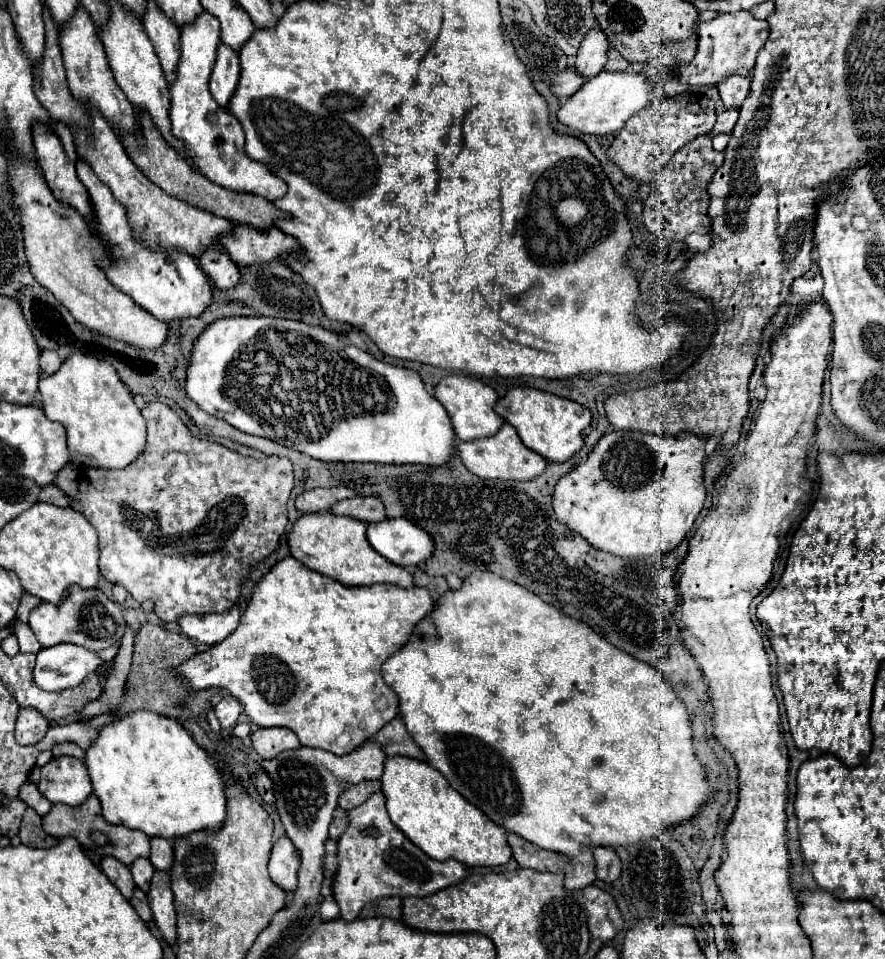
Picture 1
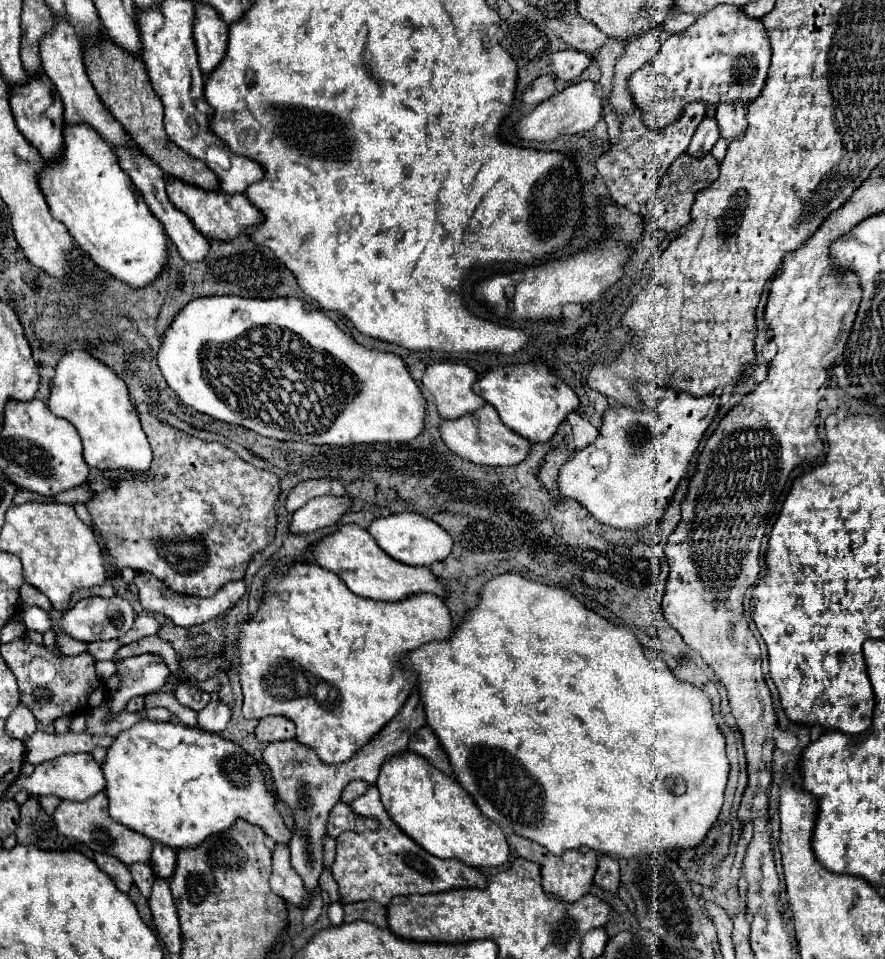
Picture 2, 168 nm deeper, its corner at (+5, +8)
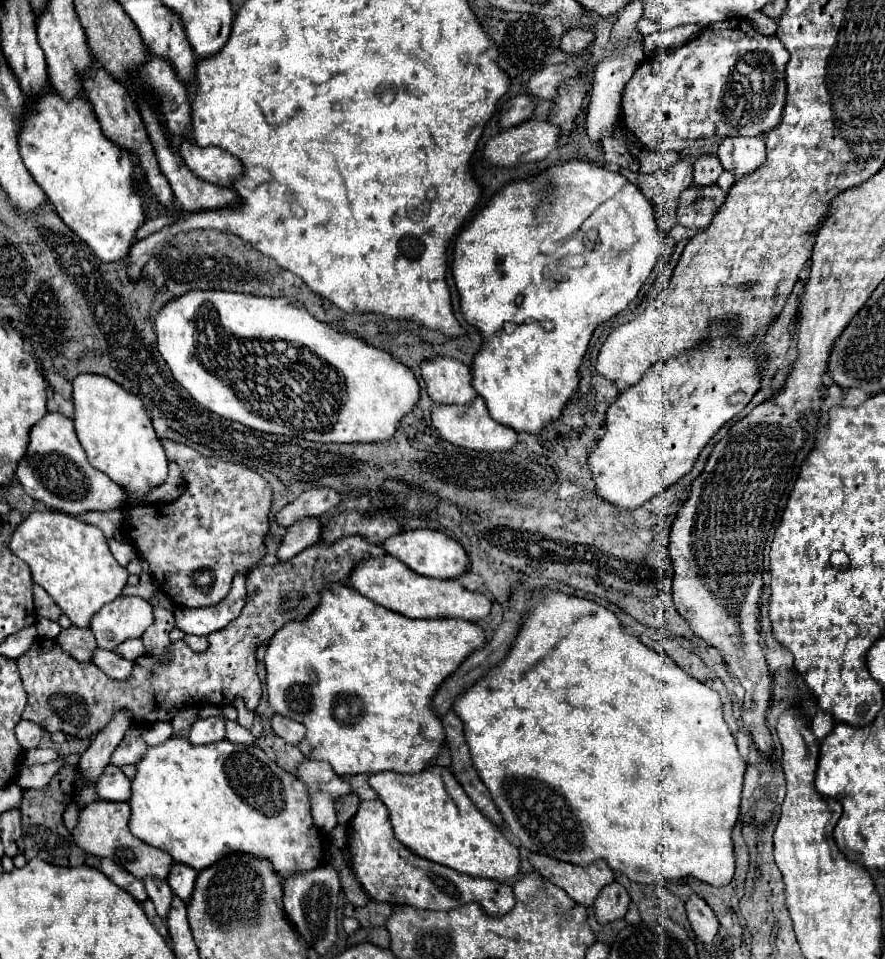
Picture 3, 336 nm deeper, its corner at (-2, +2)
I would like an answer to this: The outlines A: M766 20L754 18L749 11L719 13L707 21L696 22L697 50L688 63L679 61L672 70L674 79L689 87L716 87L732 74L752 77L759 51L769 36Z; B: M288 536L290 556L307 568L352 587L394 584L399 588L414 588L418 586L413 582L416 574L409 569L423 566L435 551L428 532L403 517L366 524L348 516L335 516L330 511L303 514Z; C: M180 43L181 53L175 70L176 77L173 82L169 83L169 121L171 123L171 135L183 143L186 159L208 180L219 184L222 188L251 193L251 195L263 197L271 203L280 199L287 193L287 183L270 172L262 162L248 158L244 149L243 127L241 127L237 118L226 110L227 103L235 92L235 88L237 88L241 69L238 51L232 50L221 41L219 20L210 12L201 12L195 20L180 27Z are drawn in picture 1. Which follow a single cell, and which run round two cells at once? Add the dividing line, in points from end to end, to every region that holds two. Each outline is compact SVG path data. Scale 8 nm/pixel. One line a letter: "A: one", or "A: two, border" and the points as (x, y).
A: one
B: two, border (368, 524), (365, 531), (368, 543), (390, 561), (408, 569)
C: two, border (221, 41), (216, 47), (214, 63), (208, 77), (208, 89), (213, 99), (225, 108)

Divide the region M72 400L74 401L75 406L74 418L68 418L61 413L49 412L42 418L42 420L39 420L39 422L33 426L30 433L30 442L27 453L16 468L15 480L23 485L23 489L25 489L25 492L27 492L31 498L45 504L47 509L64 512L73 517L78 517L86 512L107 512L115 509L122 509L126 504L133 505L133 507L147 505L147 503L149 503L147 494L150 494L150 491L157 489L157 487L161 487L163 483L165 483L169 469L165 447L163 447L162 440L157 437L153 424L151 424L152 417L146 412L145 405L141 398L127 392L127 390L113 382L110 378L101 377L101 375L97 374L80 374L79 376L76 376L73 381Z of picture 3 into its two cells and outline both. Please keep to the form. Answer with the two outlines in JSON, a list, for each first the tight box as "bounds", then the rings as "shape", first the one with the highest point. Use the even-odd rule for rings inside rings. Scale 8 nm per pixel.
[{"bounds":[73,374,168,507],"shape":[[[80,374],[73,381],[75,416],[73,423],[89,463],[107,474],[126,492],[126,503],[133,507],[147,505],[147,494],[161,487],[168,477],[168,458],[162,440],[157,437],[152,417],[143,401],[110,378]]]},{"bounds":[16,412,126,517],"shape":[[[49,412],[30,433],[27,453],[16,468],[16,481],[47,509],[78,517],[86,512],[107,512],[126,505],[126,492],[107,474],[94,469],[75,431],[73,419]]]}]

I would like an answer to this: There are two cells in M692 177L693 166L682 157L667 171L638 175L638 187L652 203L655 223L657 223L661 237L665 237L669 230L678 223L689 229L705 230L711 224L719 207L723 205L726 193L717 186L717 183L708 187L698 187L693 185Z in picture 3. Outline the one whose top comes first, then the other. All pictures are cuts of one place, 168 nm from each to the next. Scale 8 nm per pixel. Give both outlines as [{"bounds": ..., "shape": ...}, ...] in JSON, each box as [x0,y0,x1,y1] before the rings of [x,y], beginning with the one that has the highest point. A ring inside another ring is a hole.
[{"bounds":[638,157,693,237],"shape":[[[682,157],[667,171],[638,175],[638,187],[652,203],[661,237],[678,224],[676,215],[680,196],[693,185],[692,177],[693,166]]]},{"bounds":[677,183,726,231],"shape":[[[717,183],[708,187],[692,185],[681,193],[677,210],[677,222],[686,228],[697,231],[709,227],[719,207],[725,201],[726,193]]]}]

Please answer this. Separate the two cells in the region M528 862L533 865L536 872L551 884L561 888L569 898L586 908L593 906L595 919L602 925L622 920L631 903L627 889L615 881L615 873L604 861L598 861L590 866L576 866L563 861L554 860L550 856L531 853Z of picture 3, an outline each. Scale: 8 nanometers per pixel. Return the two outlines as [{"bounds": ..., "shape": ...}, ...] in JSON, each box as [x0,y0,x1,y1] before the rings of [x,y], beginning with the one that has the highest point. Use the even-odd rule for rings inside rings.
[{"bounds":[528,853,615,908],"shape":[[[531,853],[528,862],[551,884],[561,888],[569,898],[586,908],[594,907],[601,889],[615,881],[615,873],[604,861],[590,866],[576,866],[550,856]]]},{"bounds":[594,881,630,925],"shape":[[[616,881],[601,889],[594,902],[595,919],[602,925],[622,920],[630,905],[627,889]]]}]

